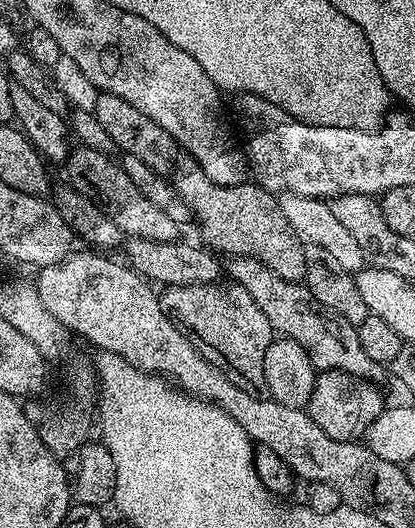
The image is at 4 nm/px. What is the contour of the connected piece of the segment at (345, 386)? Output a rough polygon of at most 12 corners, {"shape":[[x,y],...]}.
{"shape":[[318,374],[307,408],[335,437],[357,441],[385,411],[376,382]]}

